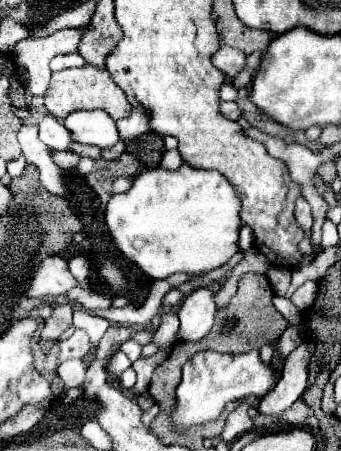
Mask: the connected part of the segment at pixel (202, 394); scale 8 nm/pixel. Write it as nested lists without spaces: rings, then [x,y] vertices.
[[[201,351],[193,355],[183,367],[183,379],[177,387],[177,407],[173,411],[173,423],[177,429],[185,429],[189,425],[217,421],[225,403],[249,395],[265,397],[273,387],[273,371],[261,361],[259,351],[249,351],[241,355]]]

